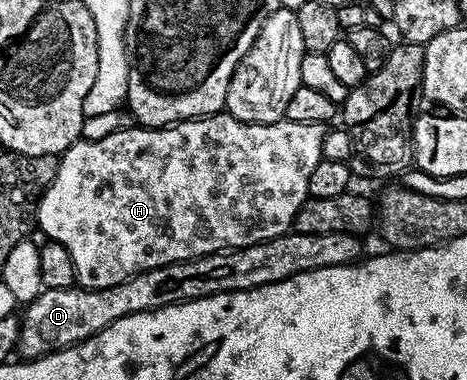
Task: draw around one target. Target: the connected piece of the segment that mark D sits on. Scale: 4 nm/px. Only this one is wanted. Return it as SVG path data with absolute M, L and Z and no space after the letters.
M338 230L322 234L290 232L238 250L223 250L219 254L205 254L202 258L192 258L186 262L163 264L111 288L42 289L41 295L24 307L25 314L20 315L21 331L16 353L25 360L41 358L98 334L128 314L158 310L164 306L174 306L216 294L230 294L236 290L259 288L319 268L347 266L362 257L361 242L358 235Z

